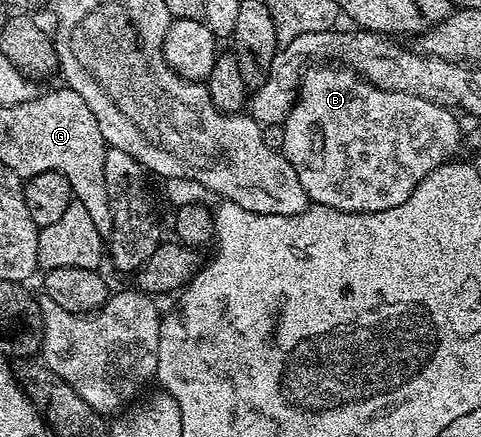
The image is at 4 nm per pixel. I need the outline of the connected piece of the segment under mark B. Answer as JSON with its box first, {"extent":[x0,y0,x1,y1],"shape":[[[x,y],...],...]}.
{"extent":[279,62,463,212],"shape":[[[325,62],[320,66],[310,68],[301,77],[297,101],[293,104],[292,110],[286,114],[279,128],[281,131],[279,148],[284,152],[287,162],[291,162],[291,166],[295,166],[295,174],[299,174],[299,182],[303,182],[303,190],[308,194],[313,204],[322,204],[344,212],[382,212],[383,210],[391,210],[391,206],[403,206],[403,202],[407,202],[407,198],[411,198],[415,186],[419,186],[419,182],[423,182],[423,178],[427,178],[427,174],[431,174],[431,170],[435,170],[441,164],[450,163],[454,159],[453,151],[463,144],[463,128],[461,132],[461,124],[457,121],[456,115],[458,116],[456,111],[446,108],[443,104],[436,104],[406,92],[388,92],[367,82],[363,76],[358,76],[352,68],[334,66],[332,63]]]}

